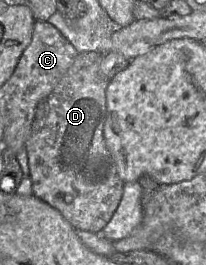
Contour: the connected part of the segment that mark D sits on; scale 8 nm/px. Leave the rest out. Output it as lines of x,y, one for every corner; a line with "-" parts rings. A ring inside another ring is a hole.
90,51
76,56
72,66
48,97
48,113
32,123
31,134
25,144
32,180
33,195
58,210
75,230
101,234
117,209
124,189
115,162
104,138
106,120
106,79
100,64
104,54

